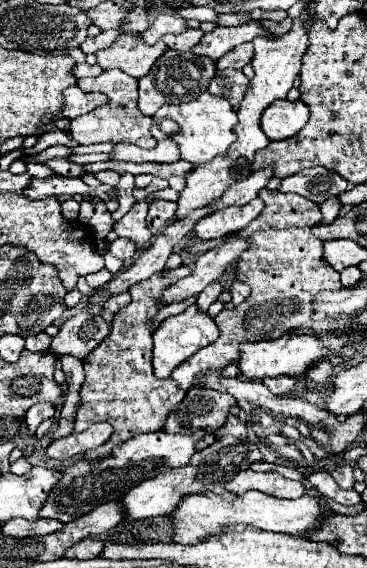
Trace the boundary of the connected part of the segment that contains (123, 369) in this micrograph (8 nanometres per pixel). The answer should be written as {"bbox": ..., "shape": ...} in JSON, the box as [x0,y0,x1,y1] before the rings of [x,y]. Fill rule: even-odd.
{"bbox":[73,265,191,461],"shape":[[[181,265],[173,271],[161,271],[129,289],[131,303],[123,307],[115,317],[111,325],[111,333],[97,345],[85,363],[85,383],[79,389],[81,405],[77,407],[75,419],[73,419],[73,433],[85,431],[89,425],[97,421],[105,421],[113,427],[113,435],[109,443],[91,449],[83,455],[85,461],[95,461],[109,457],[113,447],[119,447],[133,435],[141,431],[161,431],[165,425],[165,419],[177,403],[185,397],[185,391],[177,387],[173,379],[155,379],[153,367],[151,367],[151,351],[145,351],[145,343],[151,343],[153,333],[153,317],[159,313],[161,295],[163,291],[177,283],[181,277],[187,277],[191,269],[187,265]]]}

